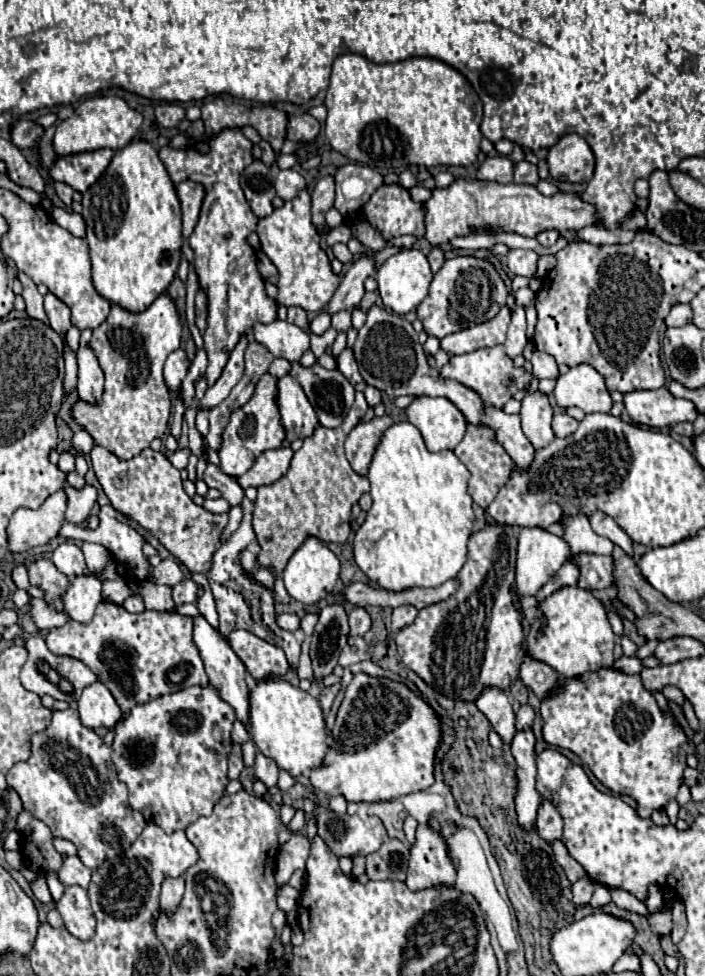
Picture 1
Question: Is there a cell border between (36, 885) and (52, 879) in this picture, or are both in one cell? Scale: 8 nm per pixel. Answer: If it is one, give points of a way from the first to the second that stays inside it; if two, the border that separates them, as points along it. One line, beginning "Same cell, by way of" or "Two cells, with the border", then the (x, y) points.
Two cells, with the border (45, 875), (47, 885), (49, 891), (51, 892), (51, 896), (54, 902)

